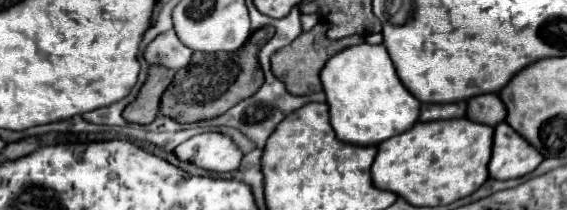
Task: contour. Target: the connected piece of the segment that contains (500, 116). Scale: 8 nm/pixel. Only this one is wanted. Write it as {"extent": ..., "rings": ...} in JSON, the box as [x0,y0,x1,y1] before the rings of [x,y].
{"extent":[467,94,507,126],"rings":[[[479,94],[479,98],[469,98],[467,102],[467,118],[473,122],[497,126],[507,116],[507,108],[503,106],[499,94]]]}

